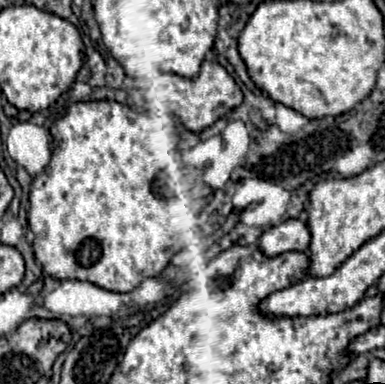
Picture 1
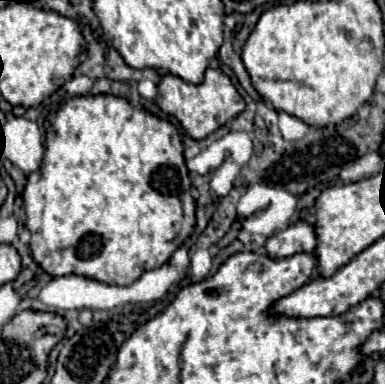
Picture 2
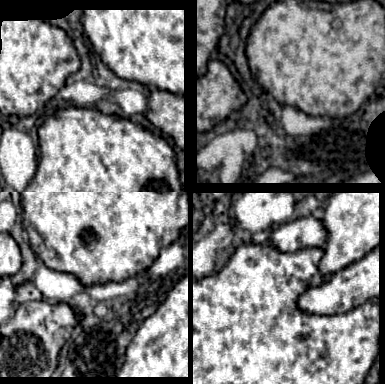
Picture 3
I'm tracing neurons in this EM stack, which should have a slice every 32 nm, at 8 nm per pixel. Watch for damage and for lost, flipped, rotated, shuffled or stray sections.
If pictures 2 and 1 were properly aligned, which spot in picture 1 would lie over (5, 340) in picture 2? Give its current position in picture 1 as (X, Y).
(12, 349)

